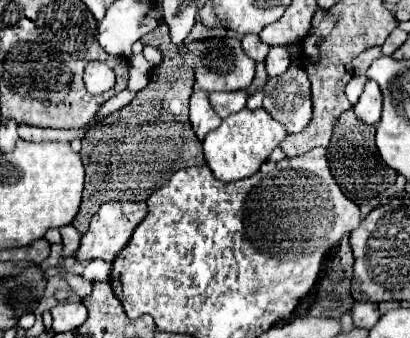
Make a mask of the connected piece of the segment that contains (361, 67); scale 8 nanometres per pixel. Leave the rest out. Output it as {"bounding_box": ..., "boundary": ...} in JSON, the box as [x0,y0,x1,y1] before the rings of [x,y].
{"bounding_box":[352,47,381,75],"boundary":[[[373,47],[362,52],[352,61],[355,75],[364,75],[377,55],[381,55],[381,47]]]}

